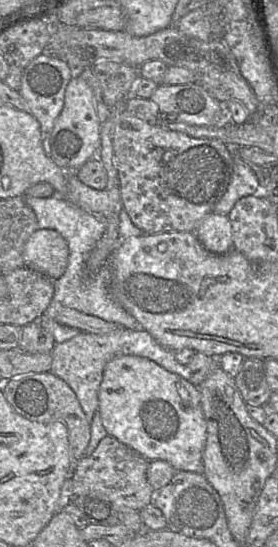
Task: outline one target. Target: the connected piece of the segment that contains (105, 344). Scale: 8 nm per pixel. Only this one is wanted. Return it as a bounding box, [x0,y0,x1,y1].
[50,329,191,423]

